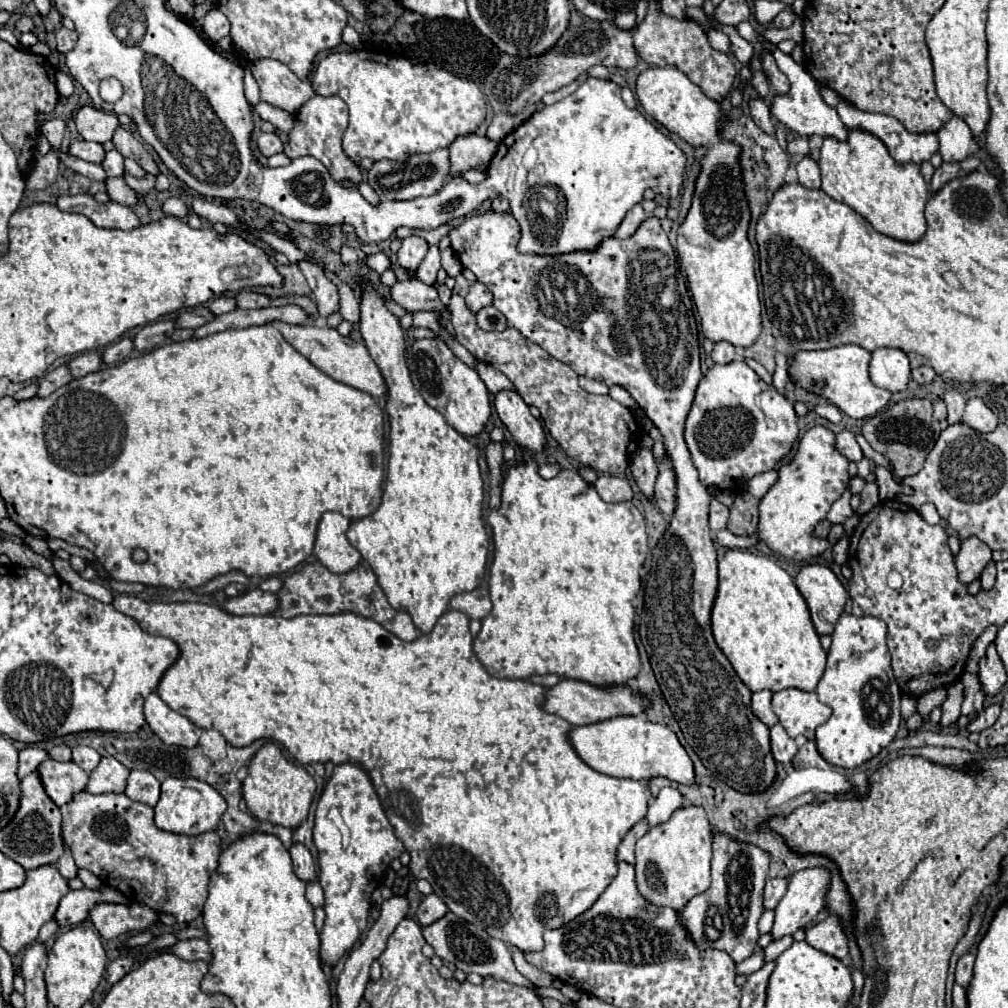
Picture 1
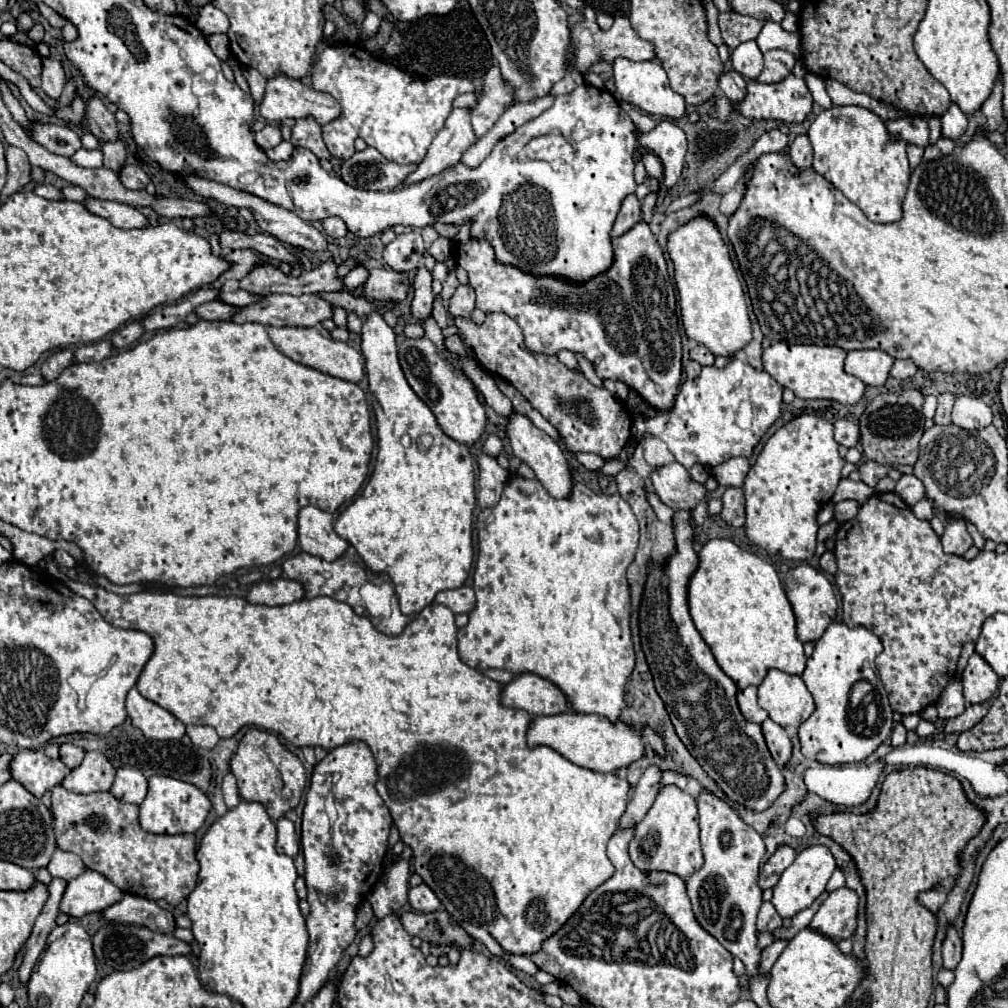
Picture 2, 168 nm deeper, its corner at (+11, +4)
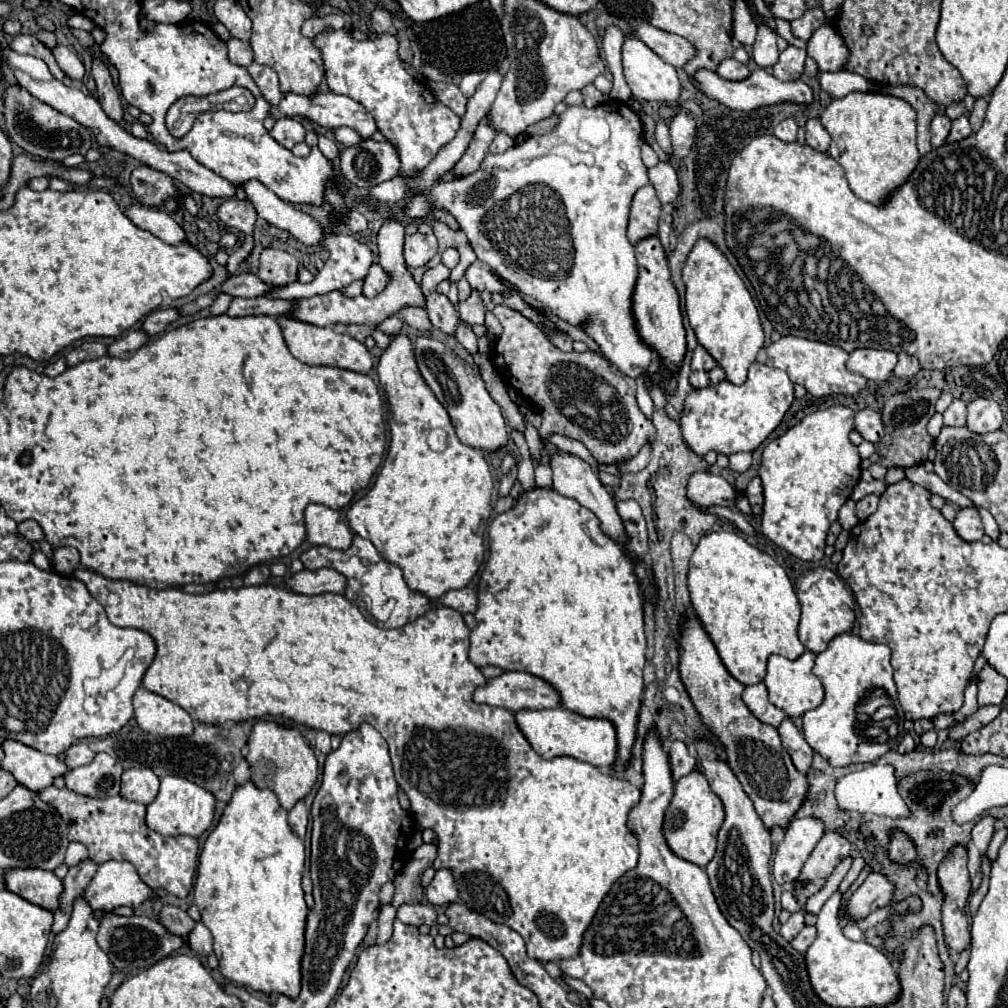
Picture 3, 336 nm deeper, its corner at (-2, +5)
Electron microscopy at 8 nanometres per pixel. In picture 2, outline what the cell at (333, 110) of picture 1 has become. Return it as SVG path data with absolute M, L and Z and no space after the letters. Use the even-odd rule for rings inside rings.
M310 115L296 119L296 123L292 127L290 143L294 147L310 149L318 159L330 159L332 157L324 145L324 139L322 139L322 125L316 119L310 119Z

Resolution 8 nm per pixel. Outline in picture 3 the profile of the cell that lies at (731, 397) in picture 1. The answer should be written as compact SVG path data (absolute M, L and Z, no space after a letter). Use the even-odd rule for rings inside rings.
M755 362L749 368L747 382L741 386L723 380L715 386L691 390L685 400L687 414L679 420L683 440L701 456L705 456L709 450L725 456L735 452L753 452L779 426L791 402L793 382L789 376L779 368Z

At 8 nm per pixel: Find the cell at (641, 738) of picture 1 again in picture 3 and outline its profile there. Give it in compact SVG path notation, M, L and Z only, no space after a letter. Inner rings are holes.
M545 708L545 710L517 710L515 720L531 748L541 758L555 758L555 756L571 756L581 762L593 766L611 766L617 756L617 740L615 728L609 720L597 718L583 718L565 708Z

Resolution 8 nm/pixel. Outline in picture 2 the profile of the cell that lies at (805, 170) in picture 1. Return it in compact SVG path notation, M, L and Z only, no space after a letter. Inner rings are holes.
M798 135L788 149L788 155L790 155L790 161L794 163L796 169L800 169L800 171L810 169L812 167L812 145L810 145L808 137Z

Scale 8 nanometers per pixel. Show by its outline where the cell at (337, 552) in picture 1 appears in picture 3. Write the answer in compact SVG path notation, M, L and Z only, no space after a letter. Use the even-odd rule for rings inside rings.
M309 504L305 508L305 528L307 540L317 546L345 550L353 542L353 532L339 512L323 504Z

